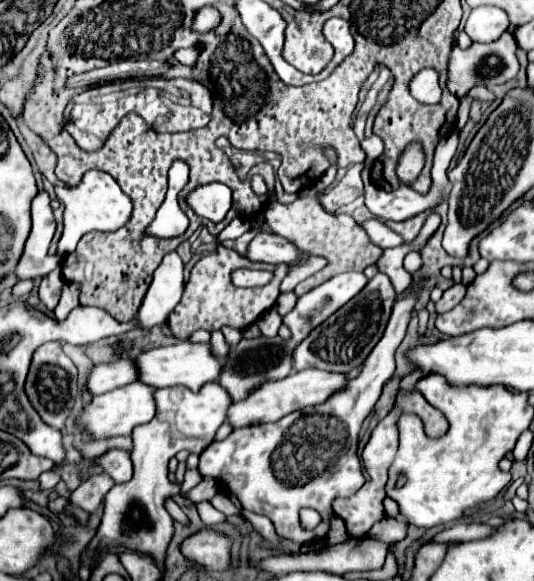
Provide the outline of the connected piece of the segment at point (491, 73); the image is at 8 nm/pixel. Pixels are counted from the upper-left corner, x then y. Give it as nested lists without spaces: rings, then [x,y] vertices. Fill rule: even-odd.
[[[506,30],[498,40],[490,44],[480,44],[474,42],[468,50],[454,48],[450,56],[450,78],[448,78],[448,90],[456,96],[462,98],[472,86],[476,84],[504,84],[512,80],[518,74],[518,60],[516,60],[516,42],[510,30]]]

